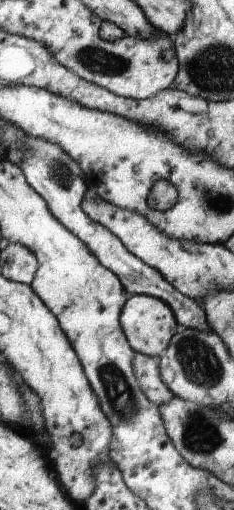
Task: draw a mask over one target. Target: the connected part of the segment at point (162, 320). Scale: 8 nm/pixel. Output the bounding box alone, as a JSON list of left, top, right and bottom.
[120,294,179,358]

